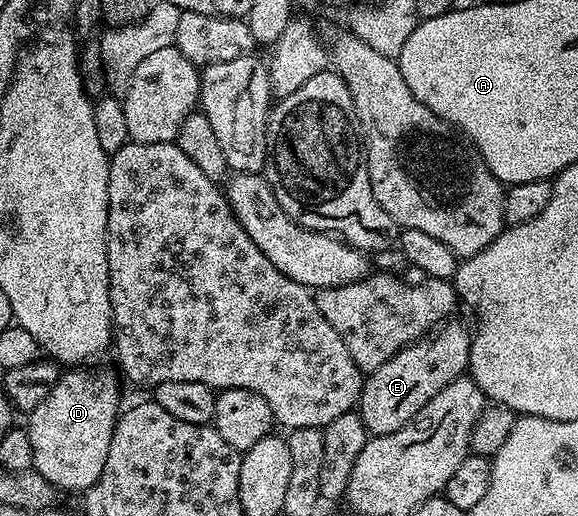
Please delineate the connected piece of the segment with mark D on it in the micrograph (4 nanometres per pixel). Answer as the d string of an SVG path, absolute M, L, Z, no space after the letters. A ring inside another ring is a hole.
M66 369L59 374L56 385L52 385L52 393L36 405L36 409L28 412L28 430L32 441L33 470L57 487L59 492L86 491L97 484L104 473L104 461L108 461L108 445L112 445L114 426L118 424L120 406L118 407L119 376L106 371L103 375L89 375L86 369Z

